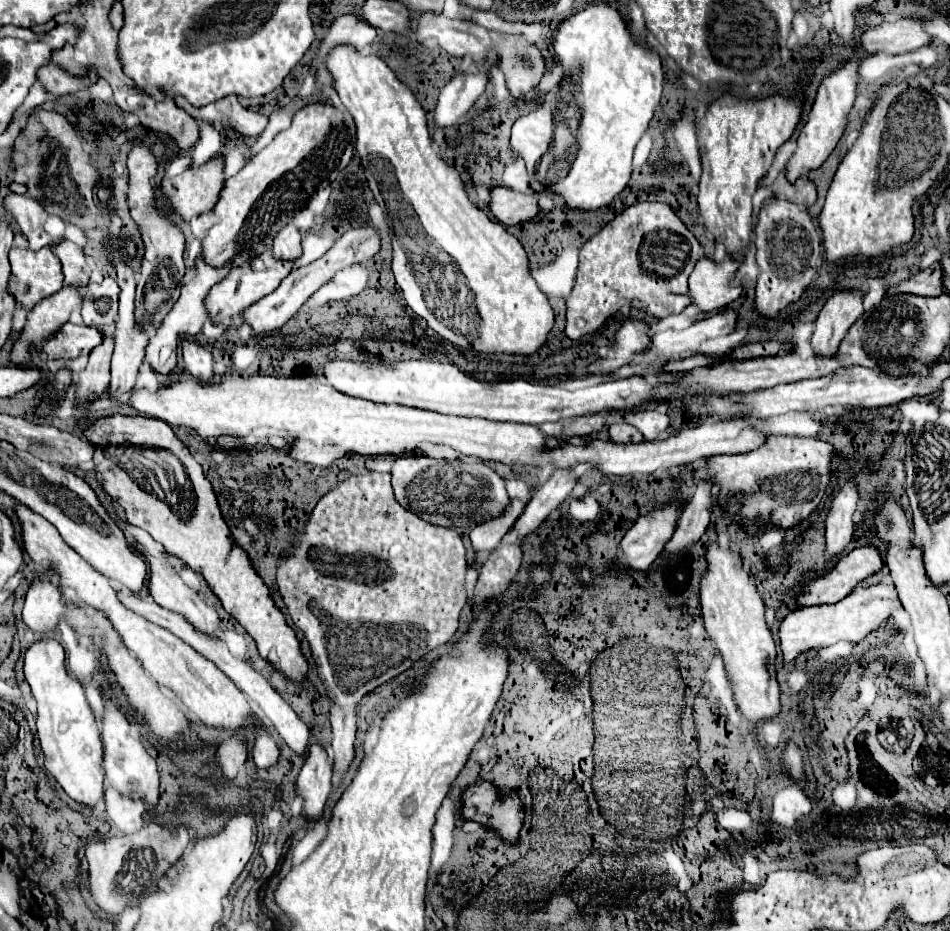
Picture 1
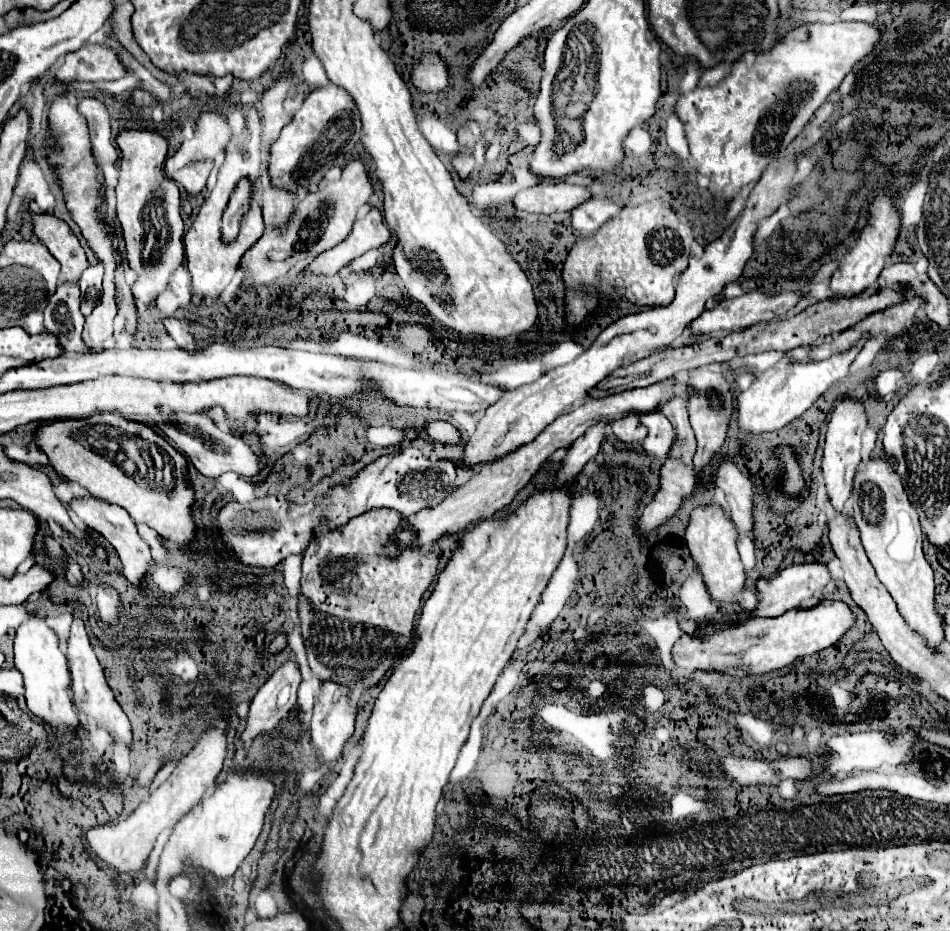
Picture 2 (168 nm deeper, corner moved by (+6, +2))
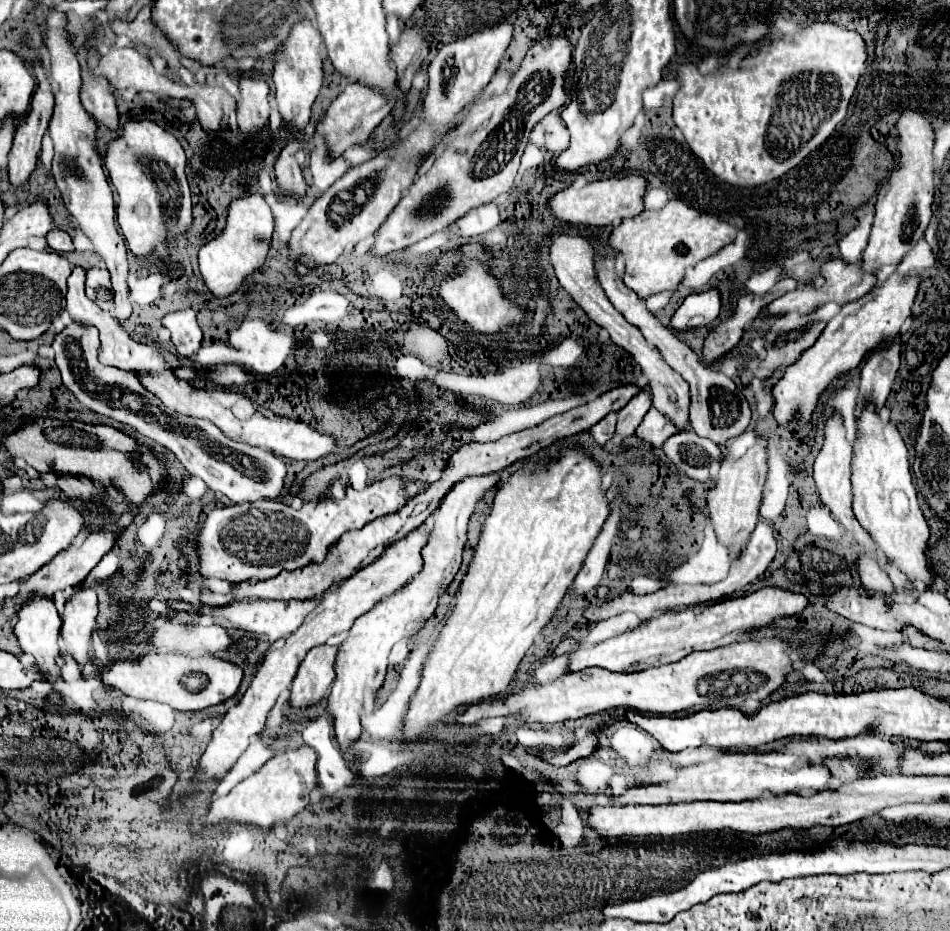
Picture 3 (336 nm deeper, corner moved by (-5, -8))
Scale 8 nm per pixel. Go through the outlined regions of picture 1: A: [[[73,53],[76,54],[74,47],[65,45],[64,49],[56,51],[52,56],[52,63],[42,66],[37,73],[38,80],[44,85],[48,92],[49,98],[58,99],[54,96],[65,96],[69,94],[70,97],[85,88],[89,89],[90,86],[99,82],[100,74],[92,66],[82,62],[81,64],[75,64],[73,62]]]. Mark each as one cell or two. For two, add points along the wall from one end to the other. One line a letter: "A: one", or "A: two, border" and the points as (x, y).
A: two, border (52, 63), (57, 63), (73, 74), (84, 74), (86, 64)

